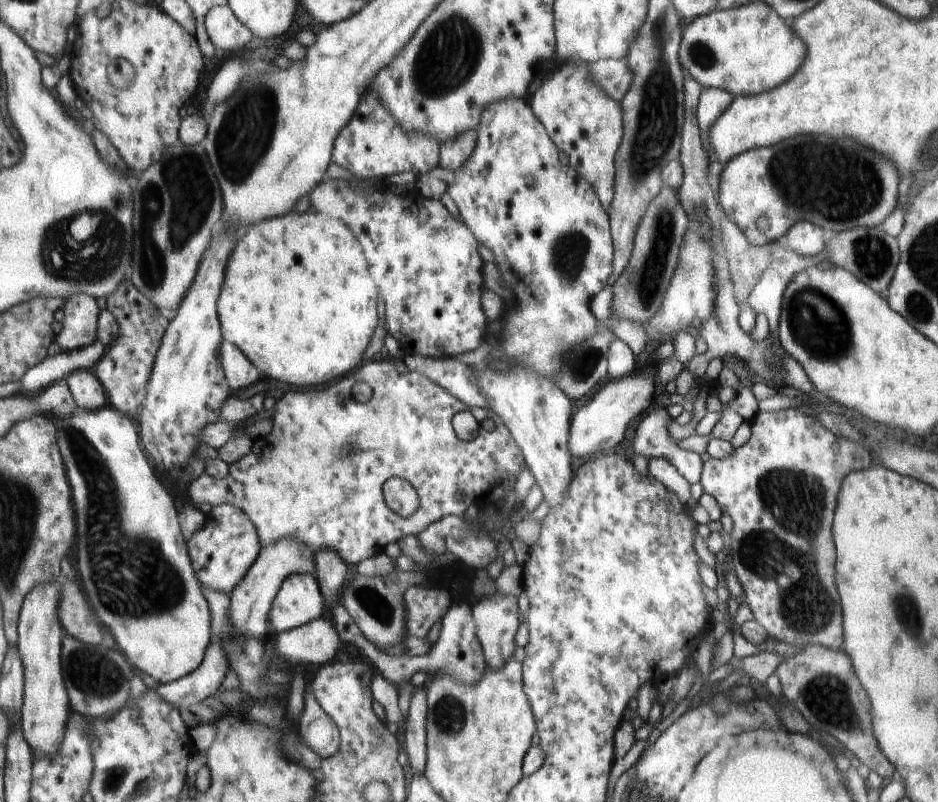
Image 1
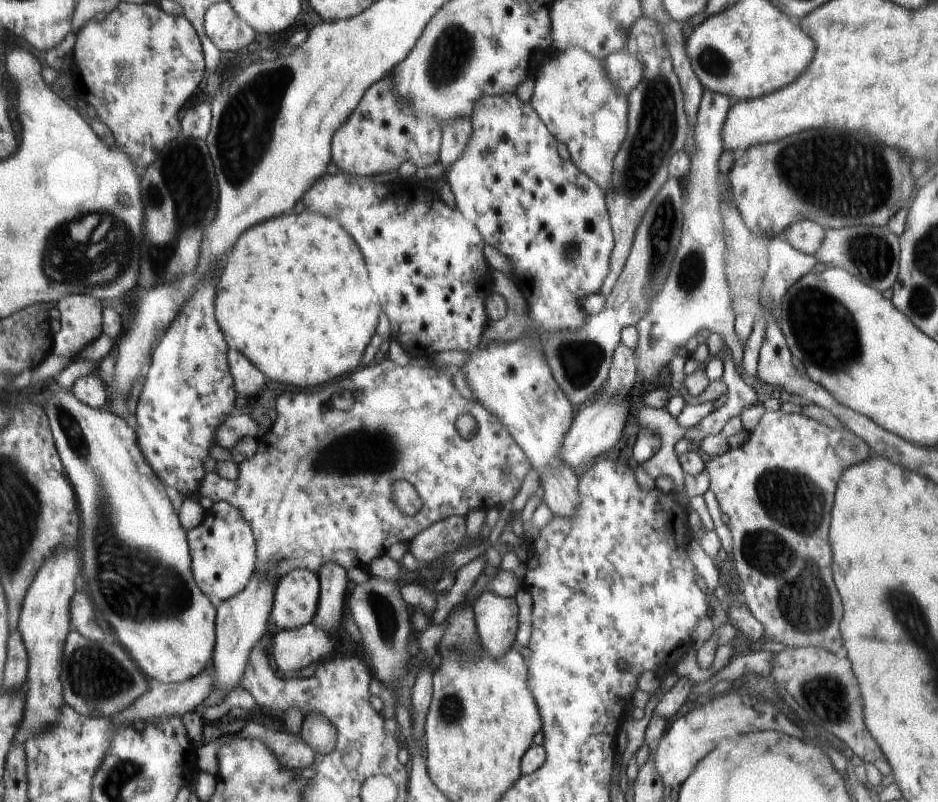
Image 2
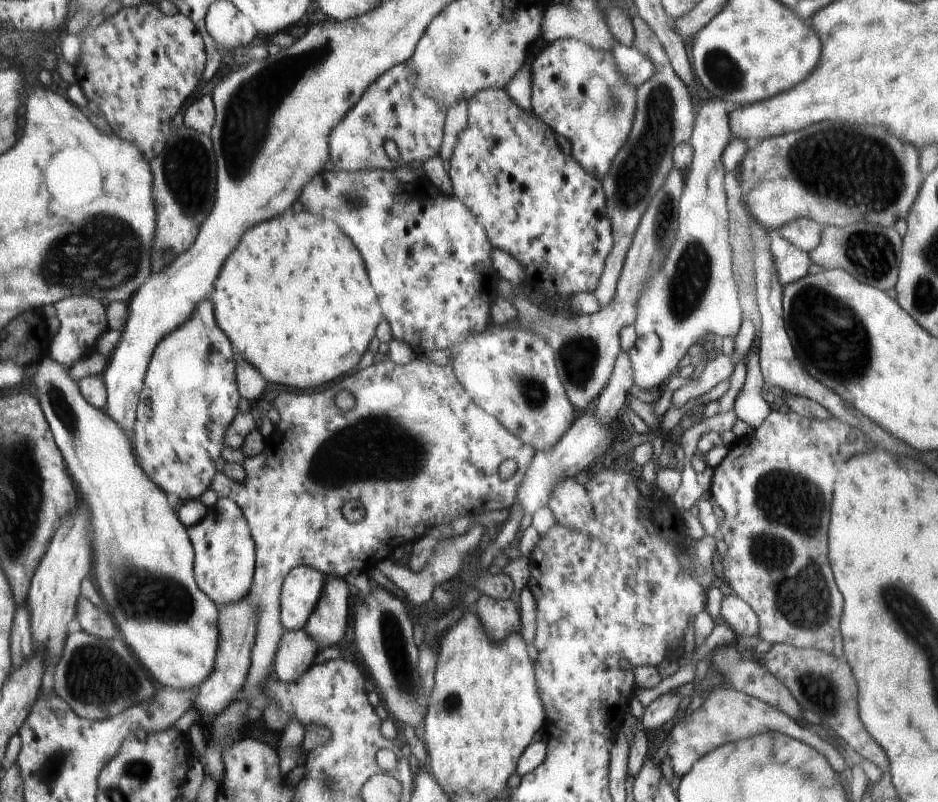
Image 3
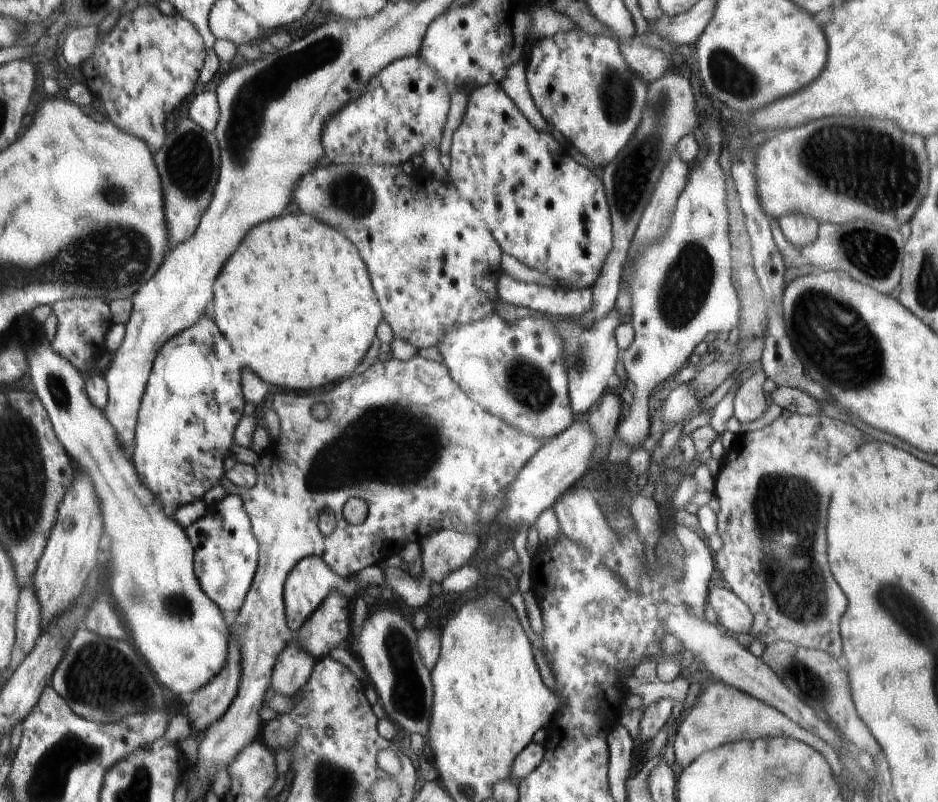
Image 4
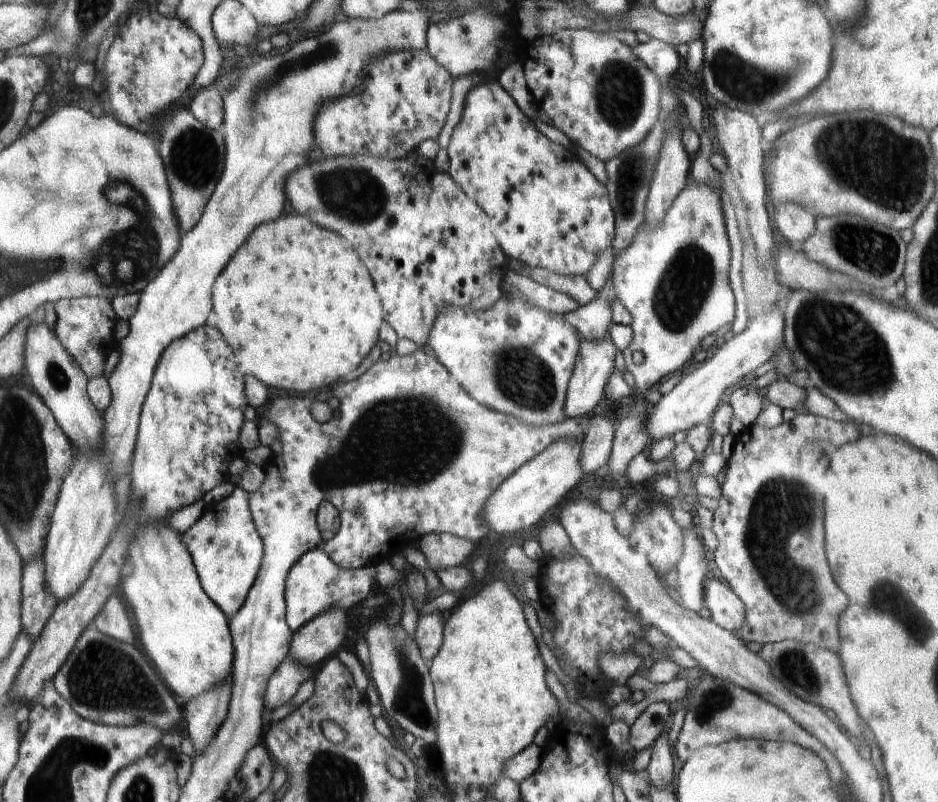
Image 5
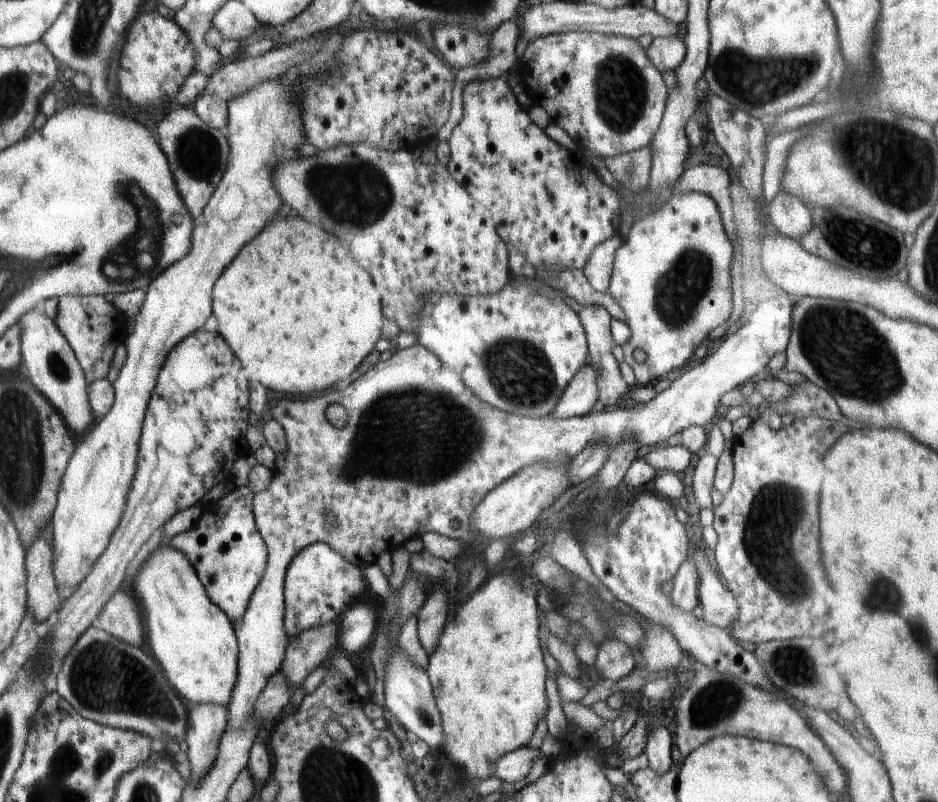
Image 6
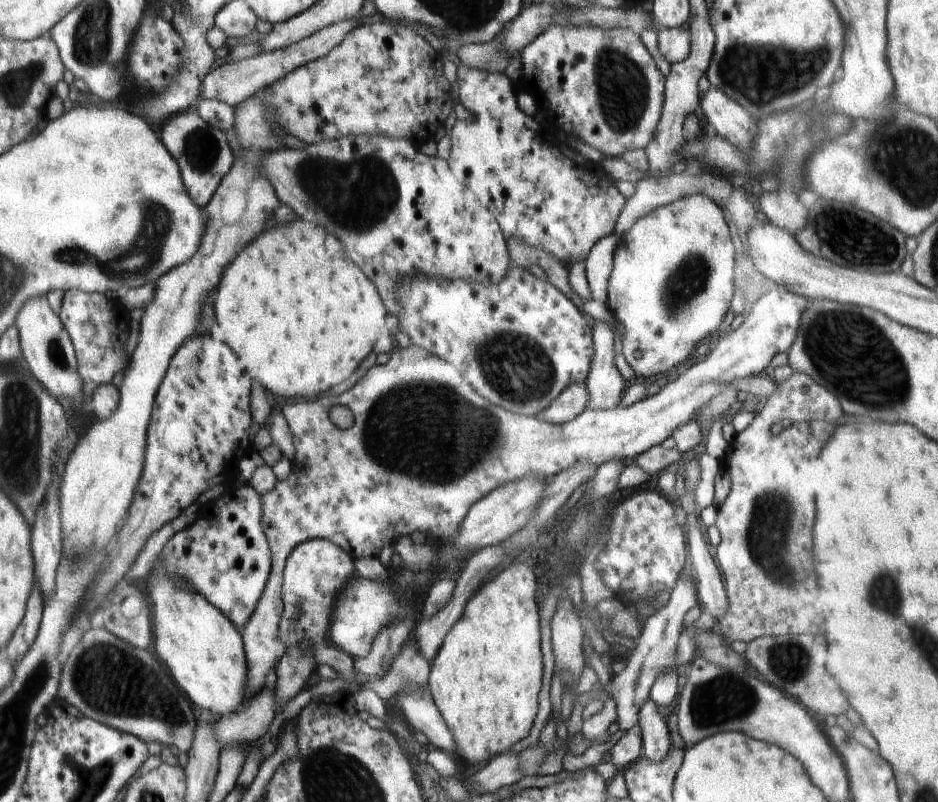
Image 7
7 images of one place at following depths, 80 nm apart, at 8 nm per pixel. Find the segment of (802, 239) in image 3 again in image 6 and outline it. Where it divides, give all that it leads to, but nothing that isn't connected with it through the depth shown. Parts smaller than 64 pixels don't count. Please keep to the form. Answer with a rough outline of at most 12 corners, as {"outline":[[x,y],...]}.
{"outline":[[781,191],[766,204],[766,218],[799,240],[812,228],[799,197]]}

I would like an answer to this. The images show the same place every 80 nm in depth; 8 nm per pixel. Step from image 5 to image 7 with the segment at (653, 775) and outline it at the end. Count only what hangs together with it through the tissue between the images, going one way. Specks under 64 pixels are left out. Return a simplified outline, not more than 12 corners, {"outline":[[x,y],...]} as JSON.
{"outline":[[652,698],[638,712],[644,757],[660,762],[673,744]]}

